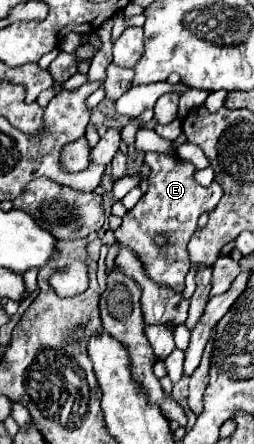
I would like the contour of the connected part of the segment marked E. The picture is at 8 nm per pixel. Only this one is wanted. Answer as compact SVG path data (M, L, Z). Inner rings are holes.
M147 152L145 164L151 168L149 188L143 198L123 216L123 224L115 230L115 238L139 254L139 260L155 282L181 292L185 288L185 276L191 268L187 244L197 230L199 216L215 210L223 190L217 182L213 182L209 188L203 188L193 176L195 166L177 156ZM157 236L165 236L167 244L157 246Z

